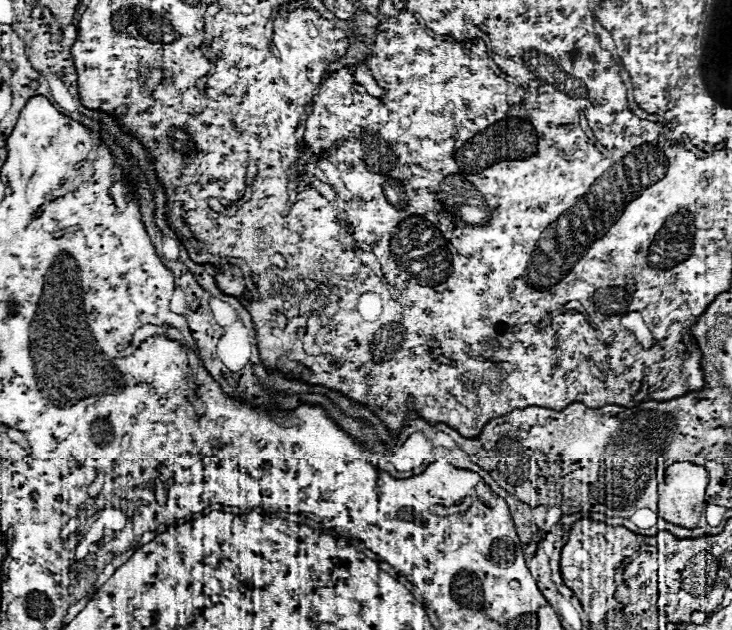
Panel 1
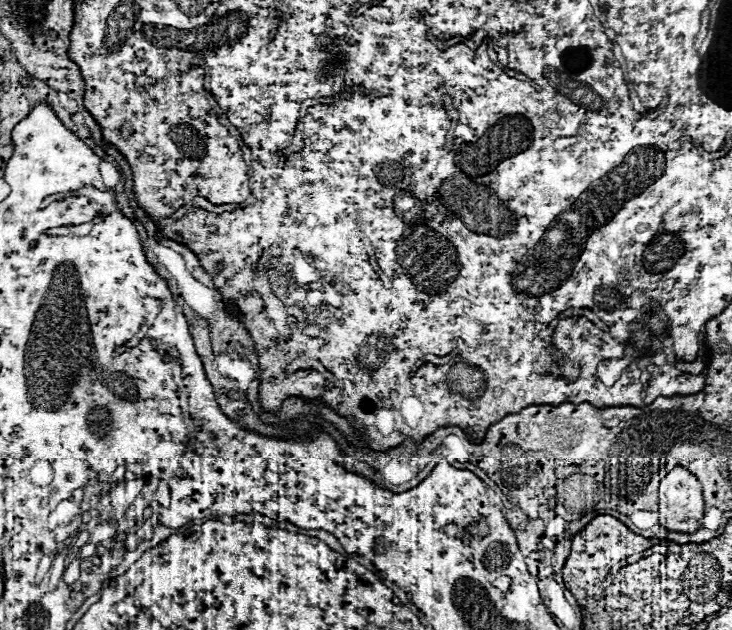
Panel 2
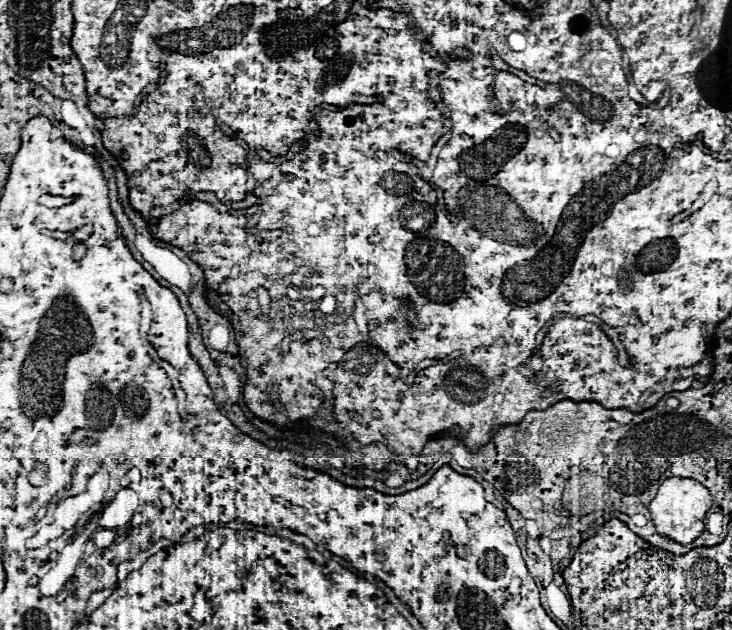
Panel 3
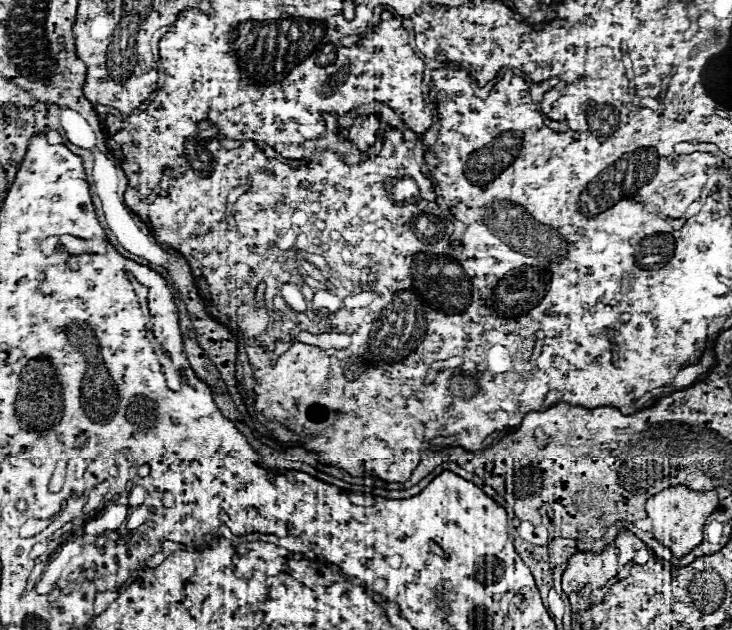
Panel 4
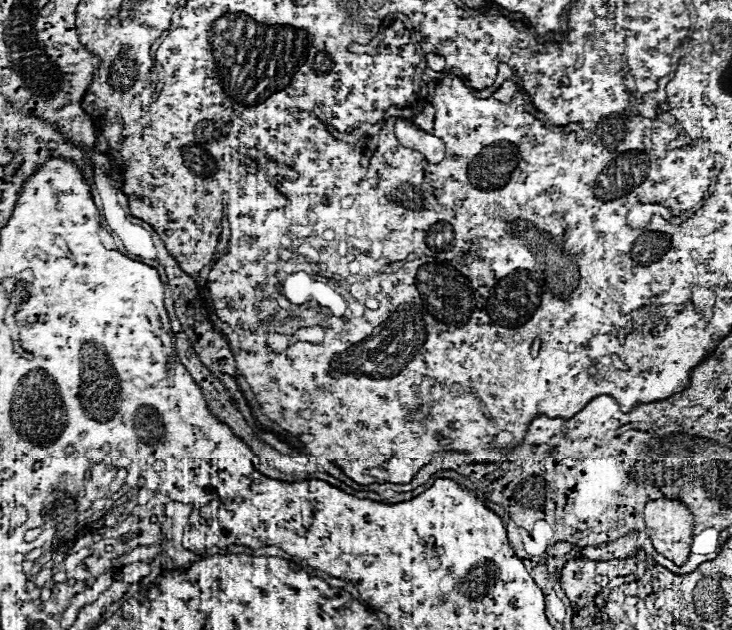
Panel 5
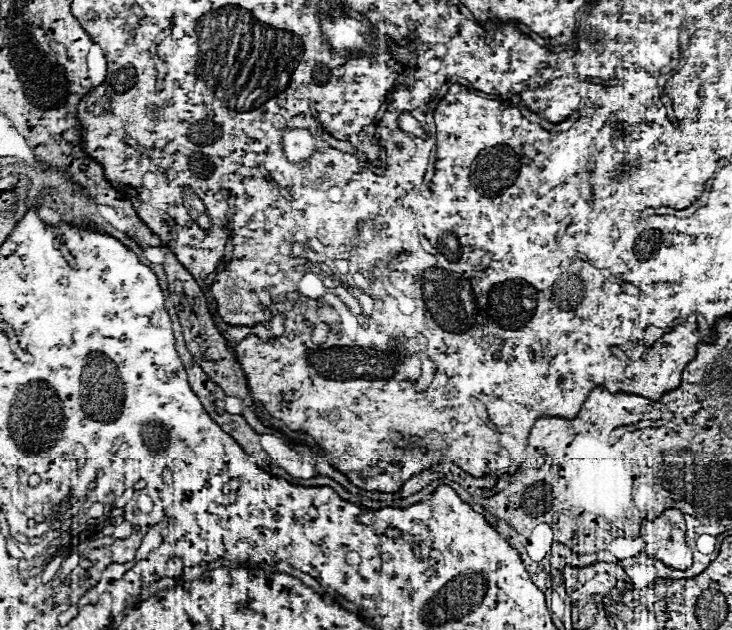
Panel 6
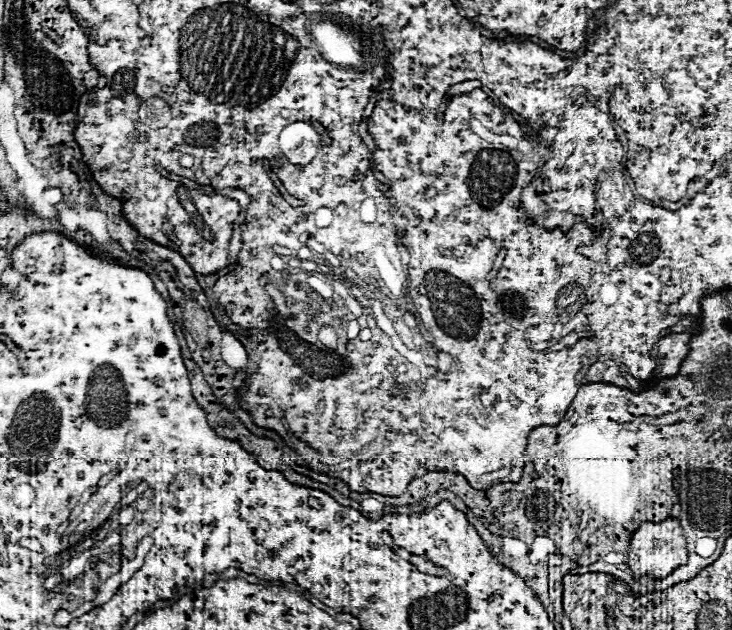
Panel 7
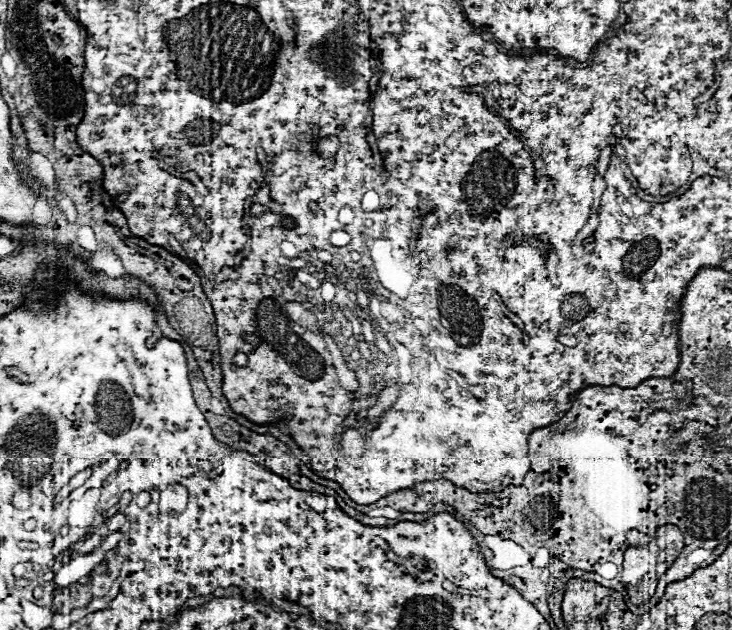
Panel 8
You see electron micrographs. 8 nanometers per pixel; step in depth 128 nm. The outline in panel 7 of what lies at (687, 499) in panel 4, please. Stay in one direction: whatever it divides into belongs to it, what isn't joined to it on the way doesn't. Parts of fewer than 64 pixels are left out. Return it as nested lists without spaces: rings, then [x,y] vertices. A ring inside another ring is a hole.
[[[666,518],[660,524],[654,522],[644,522],[636,534],[630,540],[630,552],[628,552],[628,566],[630,572],[634,576],[634,580],[638,576],[650,576],[650,578],[664,578],[668,576],[674,568],[686,564],[688,560],[688,552],[686,552],[686,540],[680,528],[680,522],[676,518]]]

